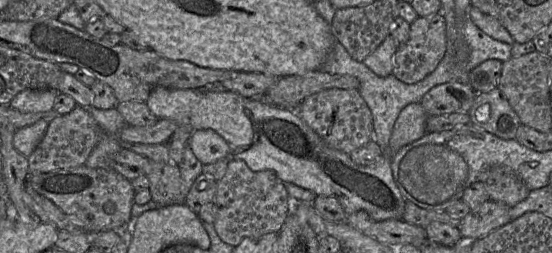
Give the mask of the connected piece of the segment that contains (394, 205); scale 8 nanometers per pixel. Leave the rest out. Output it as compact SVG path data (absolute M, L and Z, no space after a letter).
M158 86L150 92L145 103L158 120L190 125L194 131L215 131L228 143L230 158L244 161L252 171L273 171L283 183L292 183L317 196L336 198L346 215L365 211L376 221L402 219L406 200L394 181L391 158L402 147L427 133L428 115L421 103L408 104L396 119L388 152L383 152L372 165L361 166L355 164L348 154L329 147L295 111L232 91L204 92Z

